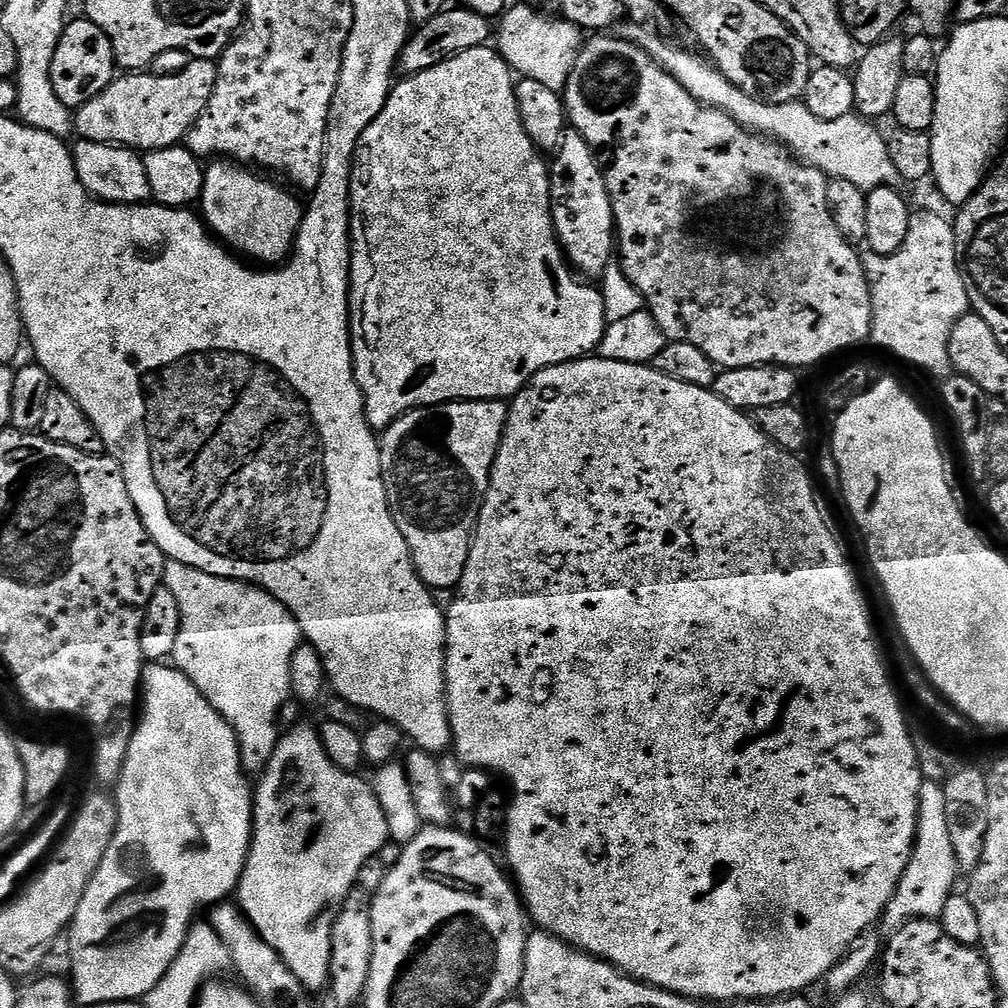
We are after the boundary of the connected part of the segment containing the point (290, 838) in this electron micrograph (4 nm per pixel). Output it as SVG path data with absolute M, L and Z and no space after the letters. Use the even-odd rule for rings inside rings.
M300 722L281 735L263 776L259 777L258 783L255 785L252 802L252 845L248 851L246 866L242 870L240 885L236 888L234 896L238 901L240 911L254 925L257 934L280 955L282 962L286 962L286 966L292 971L294 978L298 978L298 982L302 982L302 986L308 989L309 993L316 994L323 988L325 991L329 987L334 922L340 911L344 909L346 898L351 894L353 888L357 887L358 870L362 870L364 863L370 862L370 858L375 856L380 856L384 864L391 866L396 863L398 852L397 849L384 848L384 843L389 843L390 840L386 826L386 814L382 814L382 806L378 806L378 798L372 792L371 783L367 779L363 780L363 775L347 772L334 766L334 762L330 762L330 754L326 754L326 746L322 744L317 727L306 723Z

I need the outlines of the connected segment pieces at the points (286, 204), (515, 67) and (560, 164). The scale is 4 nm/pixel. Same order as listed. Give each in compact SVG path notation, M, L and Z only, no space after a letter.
M235 162L209 163L198 208L208 231L233 253L243 254L260 266L280 266L296 243L306 208L295 191L255 174L260 175Z
M515 4L499 17L500 29L497 27L494 32L496 51L504 57L504 61L517 77L542 82L545 86L550 86L550 90L563 93L578 54L586 43L585 33L567 20L547 20L546 17L539 16L534 9L527 8L524 4Z
M574 130L565 131L564 141L550 160L550 179L552 221L556 227L556 238L564 249L569 265L581 277L603 277L604 271L614 260L616 219L612 213L612 199L606 190L604 169L600 167L594 149L588 145L586 138L582 138L582 134Z

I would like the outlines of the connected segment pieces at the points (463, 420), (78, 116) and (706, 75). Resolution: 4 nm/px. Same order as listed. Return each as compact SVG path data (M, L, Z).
M457 400L450 404L433 404L431 408L415 408L383 429L380 461L388 505L402 538L406 538L416 573L429 589L455 589L466 570L476 519L484 504L509 411L509 405L502 400Z
M216 60L187 61L181 72L172 72L169 76L144 76L148 74L124 74L112 81L98 98L90 98L79 108L74 116L74 132L79 139L103 144L119 144L121 148L131 148L147 154L159 148L177 147L187 137L188 131L196 125L202 110L214 94L220 69Z
M652 34L648 44L646 43L646 51L698 103L707 104L710 108L720 108L730 113L743 128L751 128L754 132L779 140L797 160L801 160L804 164L813 164L831 179L854 182L854 186L867 193L873 192L875 188L886 188L901 183L899 172L890 158L885 133L880 133L873 121L865 120L859 114L823 120L810 114L808 107L800 100L789 104L763 104L760 100L750 98L745 92L739 92L703 55L700 57L692 52L683 52L682 49L675 48L664 40L667 39Z

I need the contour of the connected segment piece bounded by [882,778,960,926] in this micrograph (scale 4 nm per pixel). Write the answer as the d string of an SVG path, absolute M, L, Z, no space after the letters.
M934 778L925 779L919 790L919 826L911 862L903 872L891 902L885 908L883 923L899 926L913 919L937 919L953 892L960 871L957 856L950 840L949 819L946 818L946 792Z

